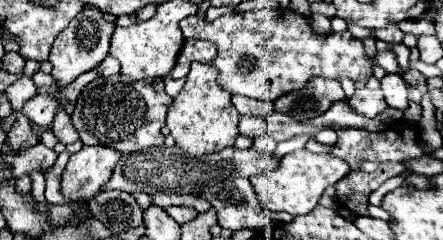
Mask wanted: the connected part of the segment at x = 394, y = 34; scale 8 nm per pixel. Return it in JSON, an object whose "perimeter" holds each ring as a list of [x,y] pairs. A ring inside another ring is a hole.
{"perimeter":[[[386,26],[386,28],[382,28],[382,30],[376,30],[374,32],[374,36],[378,38],[378,40],[384,40],[384,42],[402,42],[402,38],[404,38],[404,34],[398,30],[398,26]]]}

